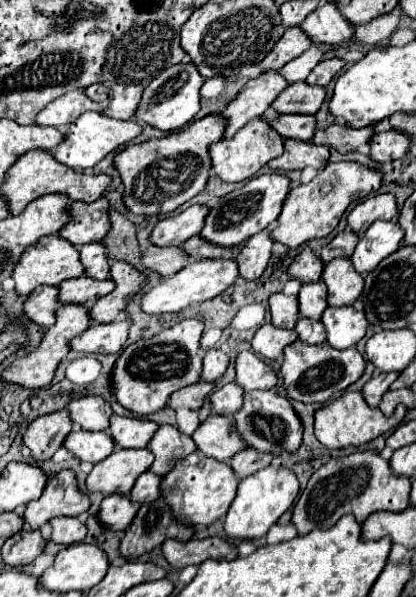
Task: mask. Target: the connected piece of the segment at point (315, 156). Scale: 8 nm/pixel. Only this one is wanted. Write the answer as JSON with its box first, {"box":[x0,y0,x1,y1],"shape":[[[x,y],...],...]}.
{"box":[269,139,329,171],"shape":[[[287,139],[283,155],[271,159],[269,167],[279,169],[279,171],[293,171],[293,169],[303,169],[303,167],[321,169],[321,167],[325,167],[327,159],[329,159],[327,145],[315,145],[311,141]]]}

